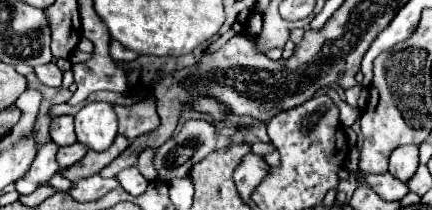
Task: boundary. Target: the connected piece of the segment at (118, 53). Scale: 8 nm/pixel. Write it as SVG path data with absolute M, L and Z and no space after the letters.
M111 41L111 57L113 57L115 61L133 61L133 59L137 59L139 55L131 53L129 49L125 49L119 41Z

